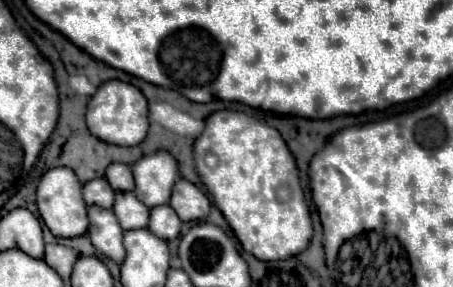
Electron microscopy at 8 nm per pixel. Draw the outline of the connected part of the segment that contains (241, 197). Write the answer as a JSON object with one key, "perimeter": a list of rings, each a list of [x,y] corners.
{"perimeter":[[[215,112],[207,122],[207,130],[195,142],[195,164],[203,186],[213,203],[223,212],[241,246],[259,260],[281,260],[303,252],[313,236],[309,208],[299,186],[299,170],[281,134],[247,116],[243,112]]]}

